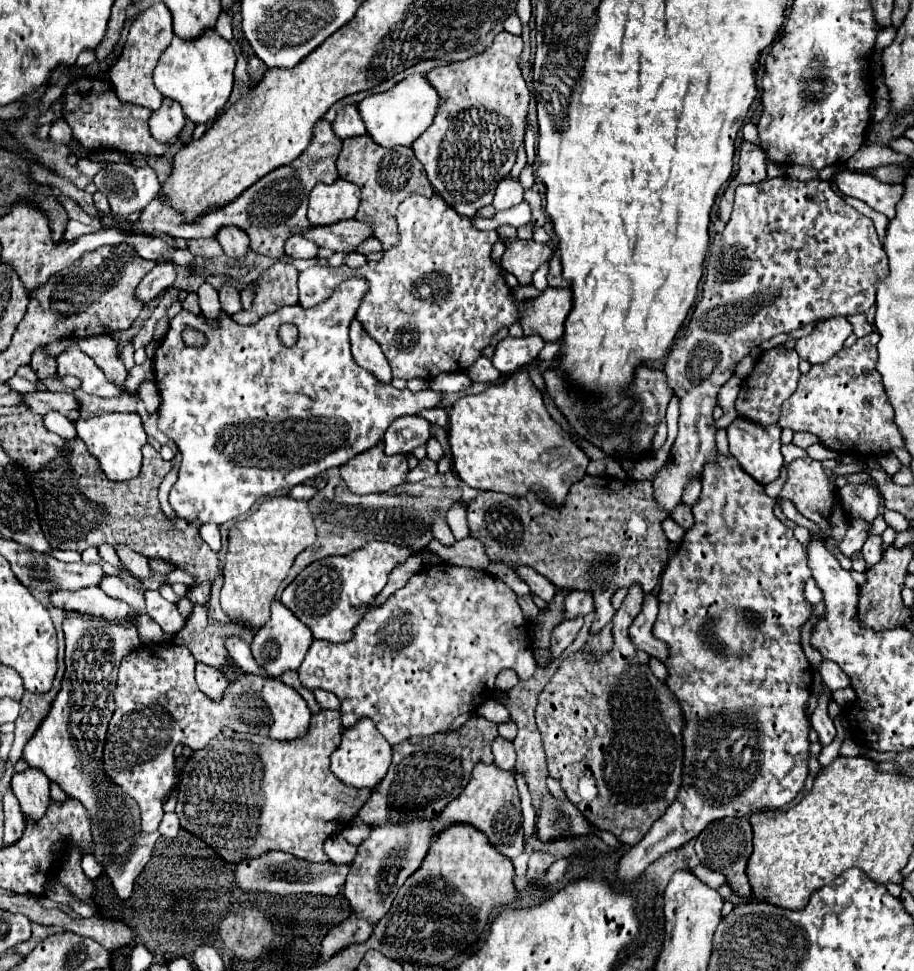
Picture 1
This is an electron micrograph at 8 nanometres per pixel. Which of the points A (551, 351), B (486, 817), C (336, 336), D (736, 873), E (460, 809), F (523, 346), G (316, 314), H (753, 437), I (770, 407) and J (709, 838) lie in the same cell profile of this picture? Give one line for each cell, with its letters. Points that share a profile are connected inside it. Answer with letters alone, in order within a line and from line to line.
A
B E
C G
D J
F
H
I

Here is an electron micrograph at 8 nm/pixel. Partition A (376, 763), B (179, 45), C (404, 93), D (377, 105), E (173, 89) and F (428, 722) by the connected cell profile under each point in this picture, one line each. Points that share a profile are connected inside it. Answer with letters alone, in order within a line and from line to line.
A
B E
C D
F

